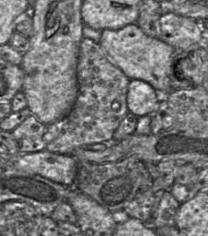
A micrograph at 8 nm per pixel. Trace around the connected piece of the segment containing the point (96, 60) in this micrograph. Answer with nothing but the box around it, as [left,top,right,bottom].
[46,37,130,155]

